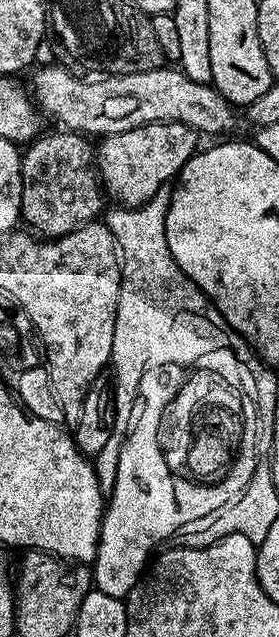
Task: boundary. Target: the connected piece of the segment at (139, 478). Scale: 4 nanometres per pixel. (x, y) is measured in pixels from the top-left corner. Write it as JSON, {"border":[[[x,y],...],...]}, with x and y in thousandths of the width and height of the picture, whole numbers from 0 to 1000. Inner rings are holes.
{"border":[[[534,581],[498,601],[498,625],[477,648],[484,667],[470,680],[452,680],[434,700],[419,757],[369,801],[355,856],[333,881],[337,922],[358,929],[430,939],[455,937],[484,925],[548,868],[573,857],[595,856],[649,826],[699,819],[763,802],[792,802],[853,785],[864,774],[892,766],[896,752],[907,750],[900,694],[871,697],[878,708],[839,717],[835,727],[789,754],[760,758],[703,757],[667,746],[616,741],[591,725],[584,710],[556,710],[556,695],[577,691],[570,603],[556,590],[559,586]]]}

